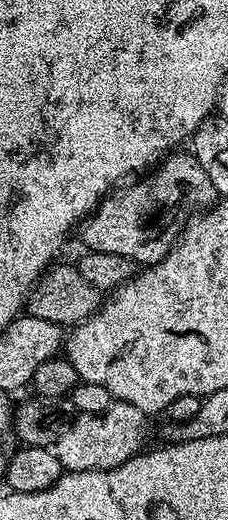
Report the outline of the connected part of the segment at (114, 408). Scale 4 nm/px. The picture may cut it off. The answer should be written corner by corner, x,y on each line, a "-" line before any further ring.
114,400
99,414
78,414
54,441
52,449
63,471
111,470
143,453
147,445
146,422
148,416
140,408

